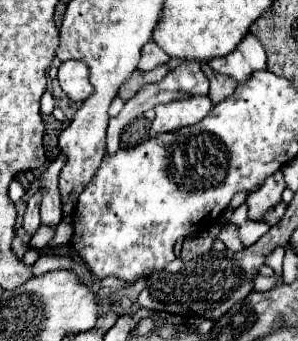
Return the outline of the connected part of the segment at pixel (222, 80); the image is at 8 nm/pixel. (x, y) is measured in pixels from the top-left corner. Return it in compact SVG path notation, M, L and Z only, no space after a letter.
M201 62L201 68L203 68L203 74L209 76L209 98L213 104L227 100L235 92L235 86L237 86L235 80L221 76L221 74L215 74L215 70L209 68L207 62Z

